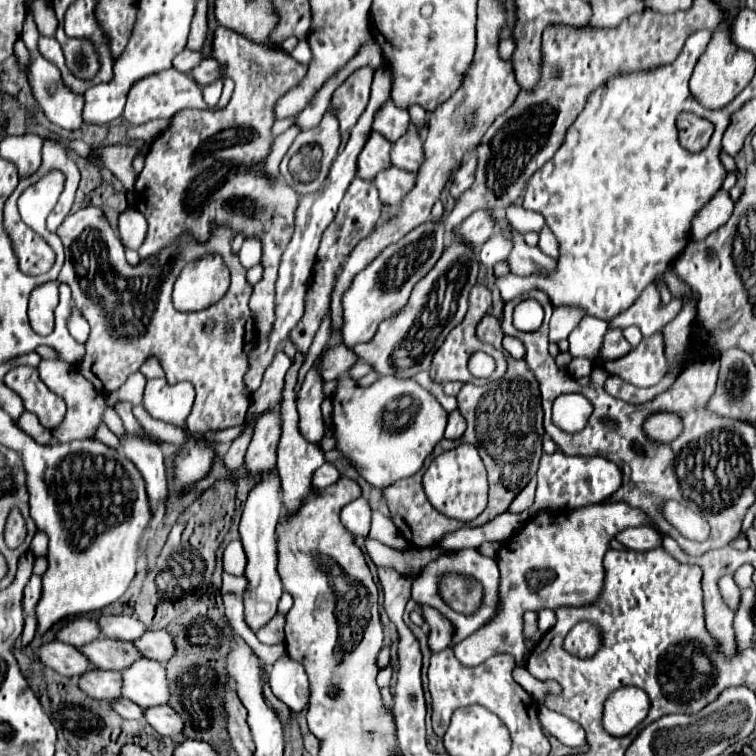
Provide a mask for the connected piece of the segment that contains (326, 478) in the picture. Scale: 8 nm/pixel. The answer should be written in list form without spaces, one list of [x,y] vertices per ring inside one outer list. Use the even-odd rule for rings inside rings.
[[[324,464],[322,468],[318,468],[316,476],[314,476],[314,488],[326,488],[326,486],[332,486],[336,480],[338,480],[340,472],[336,466],[332,464]]]

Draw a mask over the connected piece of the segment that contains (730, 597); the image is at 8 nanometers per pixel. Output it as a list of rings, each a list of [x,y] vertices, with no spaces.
[[[726,574],[726,578],[722,578],[722,582],[718,582],[718,590],[722,590],[722,600],[726,602],[726,606],[730,606],[730,610],[736,612],[738,610],[738,604],[740,604],[742,590],[734,582],[734,576]]]

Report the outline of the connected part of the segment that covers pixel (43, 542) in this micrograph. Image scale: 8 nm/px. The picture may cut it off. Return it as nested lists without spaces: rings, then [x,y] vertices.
[[[36,532],[30,550],[32,550],[34,556],[46,556],[46,550],[48,550],[48,536],[46,536],[44,532]]]

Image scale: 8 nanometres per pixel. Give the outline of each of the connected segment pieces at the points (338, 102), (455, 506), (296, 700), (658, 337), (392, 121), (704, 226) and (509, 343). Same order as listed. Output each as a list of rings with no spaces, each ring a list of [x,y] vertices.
[[[362,66],[354,74],[350,74],[348,80],[334,92],[332,108],[340,120],[342,132],[352,130],[352,126],[358,122],[360,114],[364,112],[368,98],[370,98],[372,76],[374,76],[374,68]]]
[[[460,444],[458,448],[448,450],[438,458],[434,458],[434,462],[430,464],[430,468],[422,478],[422,486],[430,504],[440,514],[462,522],[474,520],[486,508],[486,502],[488,502],[486,468],[474,444]]]
[[[284,652],[284,656],[280,656],[272,664],[268,684],[272,694],[278,700],[282,700],[286,706],[290,706],[290,710],[300,712],[308,704],[310,690],[304,666],[294,658],[290,658],[288,652]]]
[[[662,332],[652,334],[650,338],[642,338],[642,342],[626,356],[604,362],[604,370],[608,370],[608,374],[618,376],[638,388],[656,386],[672,370],[672,366],[674,364],[670,364],[664,354]]]
[[[388,102],[374,120],[374,130],[382,134],[388,142],[396,142],[402,134],[406,134],[410,126],[410,116],[406,110],[396,108],[392,102]]]
[[[718,190],[718,194],[714,194],[714,200],[706,202],[706,206],[702,206],[698,216],[694,216],[692,232],[690,232],[692,238],[694,240],[702,240],[710,232],[714,232],[722,224],[726,224],[726,220],[730,218],[732,210],[734,210],[734,202],[730,200],[728,192],[726,190]]]
[[[504,335],[502,347],[511,357],[517,360],[522,359],[525,355],[525,348],[523,344],[515,337]]]

